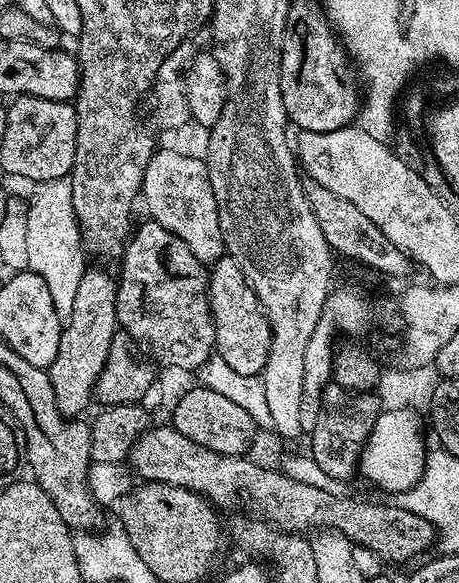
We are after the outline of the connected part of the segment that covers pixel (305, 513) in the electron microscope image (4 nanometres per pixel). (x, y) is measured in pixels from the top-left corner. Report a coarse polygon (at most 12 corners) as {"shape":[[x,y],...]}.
{"shape":[[153,426],[126,460],[140,481],[217,508],[249,503],[293,533],[339,531],[385,564],[436,530],[399,505],[344,499]]}

